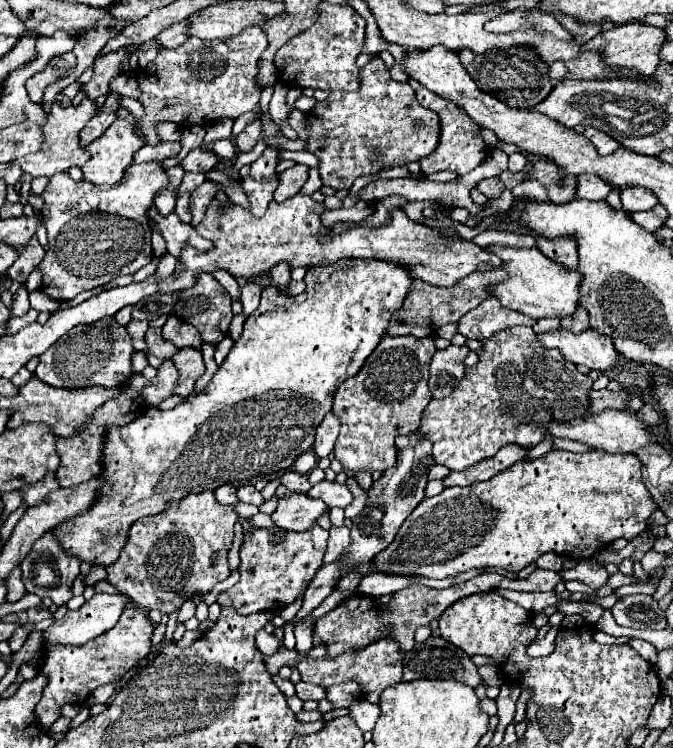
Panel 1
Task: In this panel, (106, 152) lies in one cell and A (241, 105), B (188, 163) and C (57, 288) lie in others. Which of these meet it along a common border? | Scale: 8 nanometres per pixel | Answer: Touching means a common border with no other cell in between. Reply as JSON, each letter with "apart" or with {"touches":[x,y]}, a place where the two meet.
{"A":{"touches":[139,132]},"B":"apart","C":{"touches":[107,184]}}

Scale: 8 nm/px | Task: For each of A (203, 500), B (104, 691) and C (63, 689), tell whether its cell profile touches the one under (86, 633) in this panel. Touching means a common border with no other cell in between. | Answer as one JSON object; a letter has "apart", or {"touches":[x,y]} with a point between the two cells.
{"A":{"touches":[125,595]},"B":"apart","C":{"touches":[90,639]}}

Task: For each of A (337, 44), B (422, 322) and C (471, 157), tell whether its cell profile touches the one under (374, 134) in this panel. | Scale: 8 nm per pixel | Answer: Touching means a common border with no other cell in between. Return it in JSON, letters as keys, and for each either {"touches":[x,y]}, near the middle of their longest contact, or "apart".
{"A":{"touches":[350,91]},"B":"apart","C":{"touches":[438,120]}}

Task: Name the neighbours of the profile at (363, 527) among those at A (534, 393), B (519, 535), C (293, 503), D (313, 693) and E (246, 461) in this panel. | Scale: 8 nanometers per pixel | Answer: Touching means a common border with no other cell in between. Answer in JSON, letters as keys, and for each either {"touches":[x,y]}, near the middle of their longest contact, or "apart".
{"A":{"touches":[431,445]},"B":{"touches":[398,529]},"C":"apart","D":"apart","E":"apart"}

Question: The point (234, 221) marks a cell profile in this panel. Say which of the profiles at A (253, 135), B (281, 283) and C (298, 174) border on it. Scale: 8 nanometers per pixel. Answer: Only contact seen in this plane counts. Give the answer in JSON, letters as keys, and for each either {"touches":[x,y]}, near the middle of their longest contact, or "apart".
{"A":"apart","B":{"touches":[277,264]},"C":{"touches":[286,199]}}

